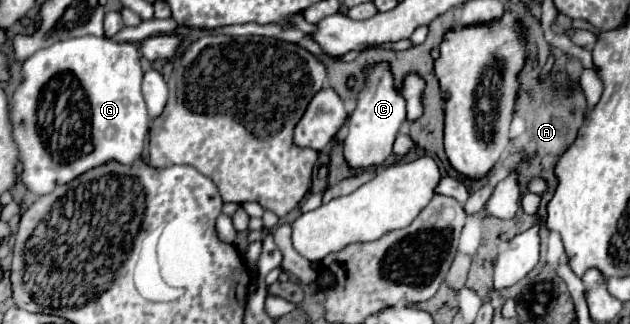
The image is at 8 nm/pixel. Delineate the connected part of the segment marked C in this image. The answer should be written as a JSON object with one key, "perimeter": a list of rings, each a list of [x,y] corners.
{"perimeter":[[[388,61],[374,63],[366,73],[366,85],[358,91],[356,109],[346,123],[346,139],[344,139],[344,157],[350,167],[370,167],[382,165],[392,153],[394,139],[400,127],[406,123],[406,99],[394,85],[394,75]]]}

